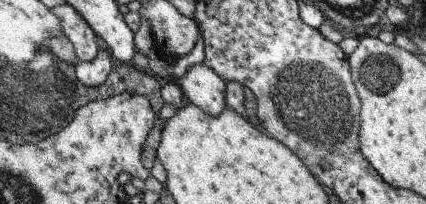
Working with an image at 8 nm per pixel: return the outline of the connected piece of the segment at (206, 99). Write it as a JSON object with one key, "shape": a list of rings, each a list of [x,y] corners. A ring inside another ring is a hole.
{"shape":[[[204,62],[197,63],[188,69],[183,77],[175,79],[187,102],[197,105],[202,111],[211,116],[218,115],[225,107],[226,84],[214,70],[211,70]]]}

